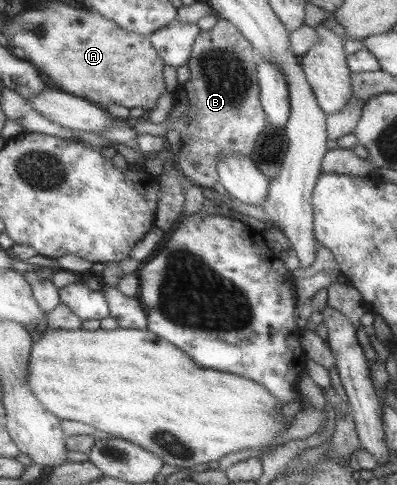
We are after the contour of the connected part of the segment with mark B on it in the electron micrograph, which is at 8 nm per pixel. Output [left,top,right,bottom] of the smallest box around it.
[164,16,268,188]

